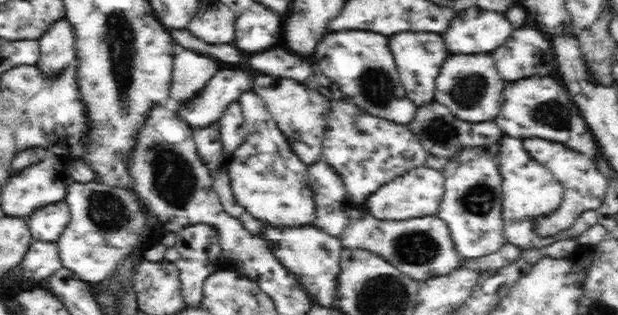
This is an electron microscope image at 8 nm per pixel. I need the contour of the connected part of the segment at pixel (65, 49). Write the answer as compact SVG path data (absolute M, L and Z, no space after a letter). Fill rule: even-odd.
M66 16L55 20L38 42L41 56L36 65L50 76L76 61L76 33Z

